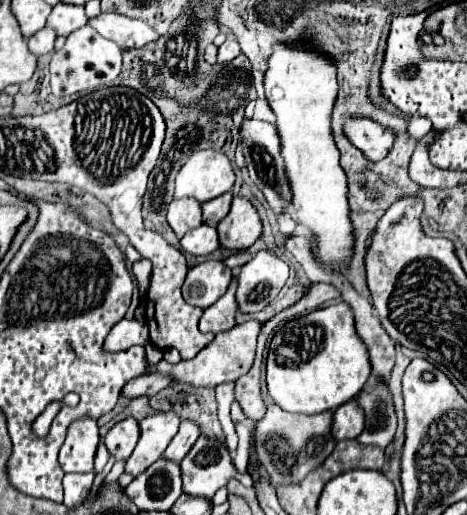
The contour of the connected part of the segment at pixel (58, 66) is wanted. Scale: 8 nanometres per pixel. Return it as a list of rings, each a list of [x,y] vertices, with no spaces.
[[[85,25],[67,37],[63,49],[55,51],[51,59],[51,91],[55,97],[67,97],[75,93],[93,93],[97,89],[111,87],[121,73],[121,49],[117,43],[101,37],[93,27]]]

